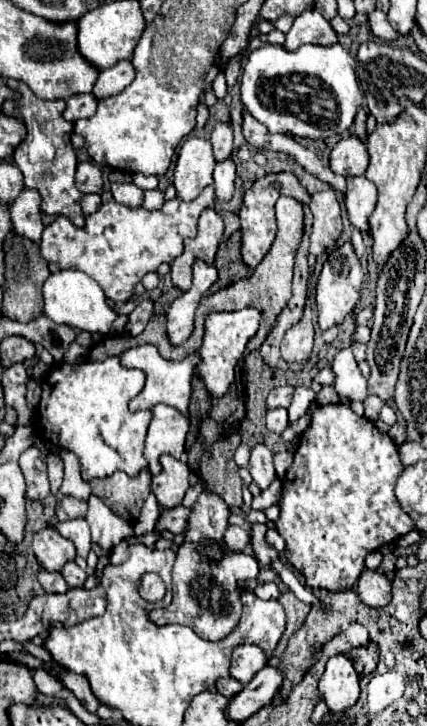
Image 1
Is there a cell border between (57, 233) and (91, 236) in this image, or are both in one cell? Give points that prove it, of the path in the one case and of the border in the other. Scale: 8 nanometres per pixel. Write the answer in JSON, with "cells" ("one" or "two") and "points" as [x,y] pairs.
{"cells":"one","points":[[65,244]]}

